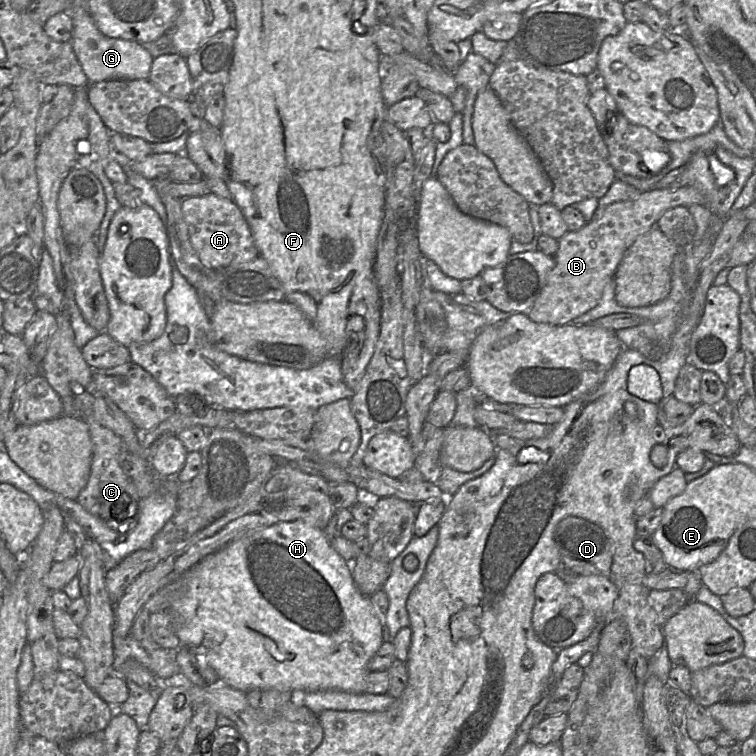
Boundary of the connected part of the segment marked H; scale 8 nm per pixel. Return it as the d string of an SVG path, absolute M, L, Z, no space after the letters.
M303 520L280 522L244 534L214 553L208 554L179 578L169 583L171 604L176 612L176 634L181 646L191 649L219 676L220 683L248 693L251 690L275 689L283 692L338 690L352 694L367 694L369 662L383 643L382 628L370 597L360 593L352 577L352 565L332 548L324 531Z

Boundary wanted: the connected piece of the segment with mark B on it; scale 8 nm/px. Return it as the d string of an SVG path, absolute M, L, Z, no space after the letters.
M693 185L677 190L652 189L641 192L636 199L614 202L606 207L600 218L593 218L578 231L568 231L558 239L555 267L547 274L545 285L528 312L528 317L537 323L568 325L594 308L605 285L614 277L625 252L634 241L655 227L669 209L693 204L706 206L704 195Z

